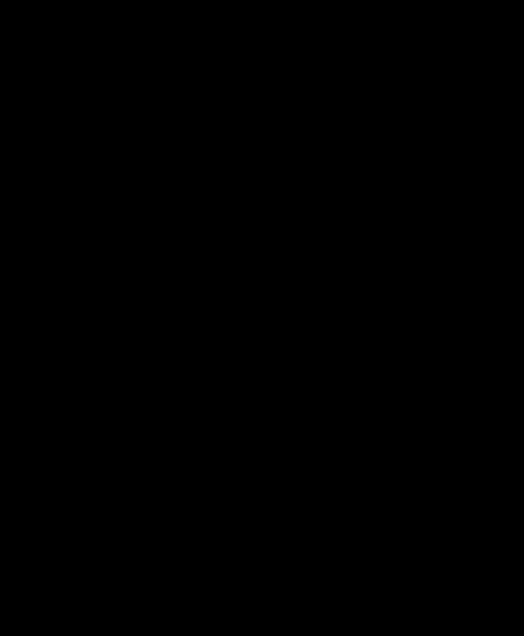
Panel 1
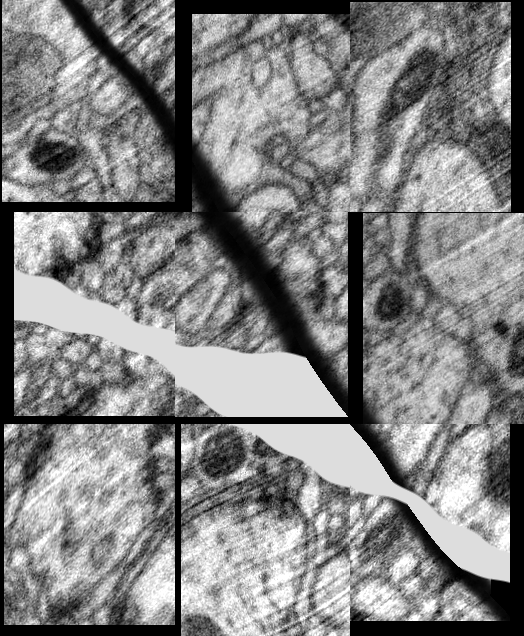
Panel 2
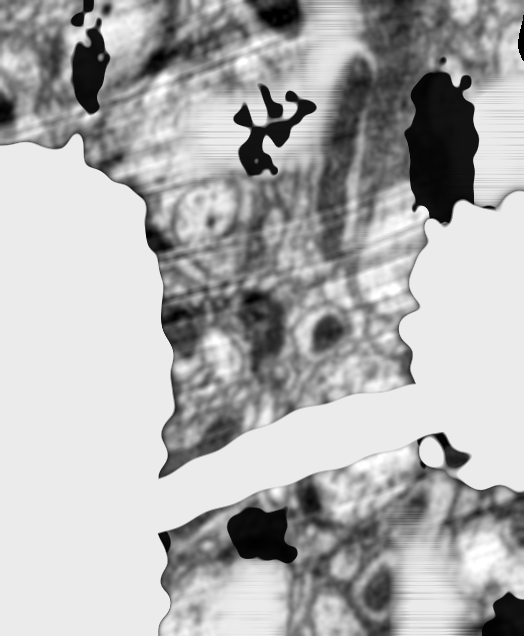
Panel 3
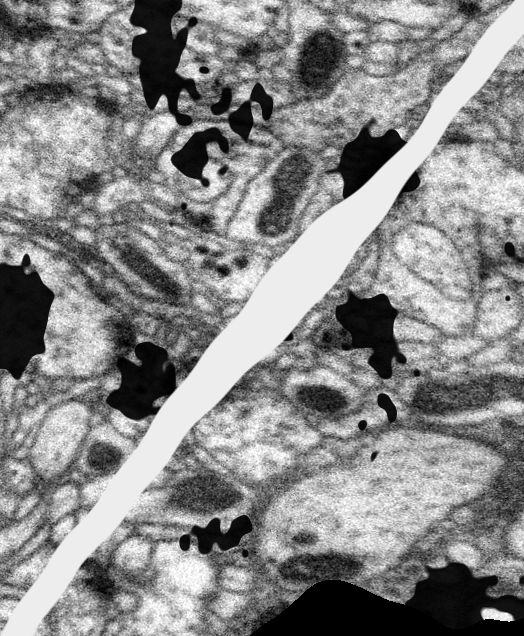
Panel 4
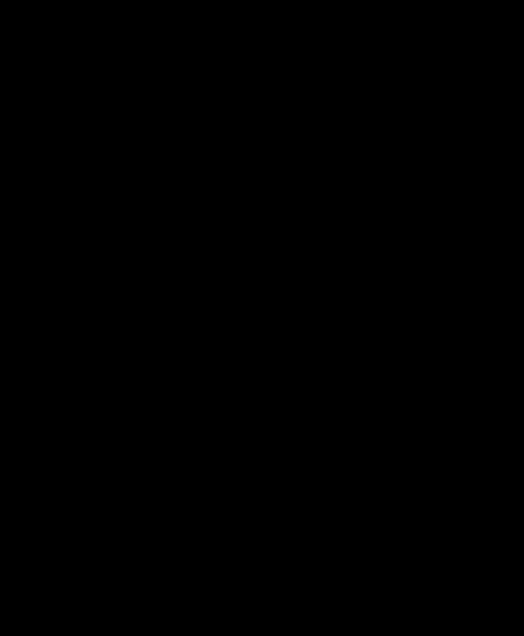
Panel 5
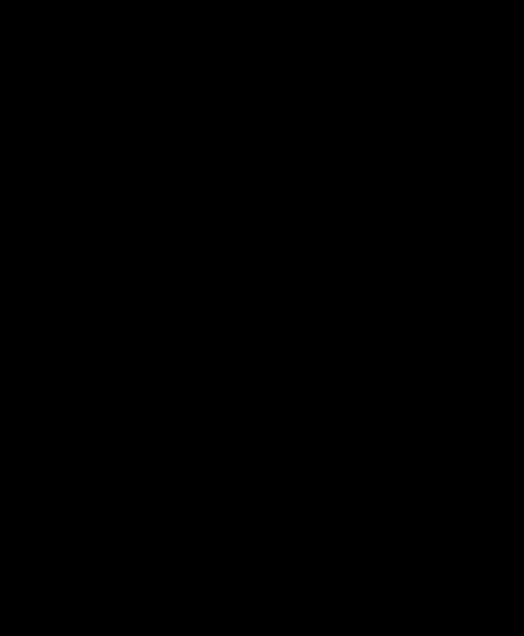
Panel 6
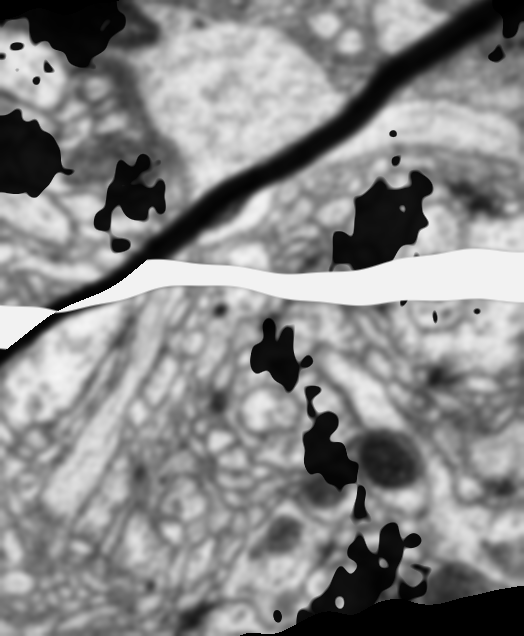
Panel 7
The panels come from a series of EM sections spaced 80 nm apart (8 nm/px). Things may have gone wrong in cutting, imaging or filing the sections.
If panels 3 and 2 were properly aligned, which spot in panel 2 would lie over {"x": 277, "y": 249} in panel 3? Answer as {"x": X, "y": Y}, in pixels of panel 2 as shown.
{"x": 314, "y": 222}

